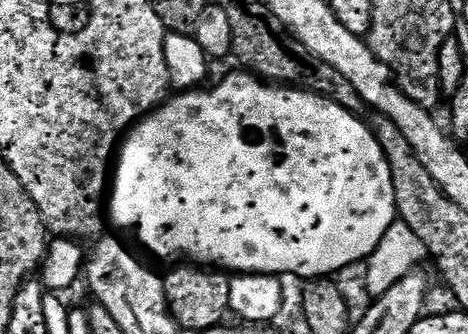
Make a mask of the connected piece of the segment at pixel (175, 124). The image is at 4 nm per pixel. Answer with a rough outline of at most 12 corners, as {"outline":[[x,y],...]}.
{"outline":[[247,70],[128,129],[160,260],[328,278],[398,220],[357,113]]}

